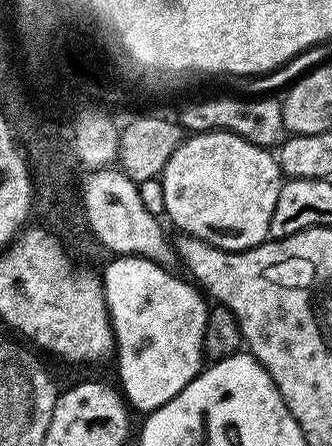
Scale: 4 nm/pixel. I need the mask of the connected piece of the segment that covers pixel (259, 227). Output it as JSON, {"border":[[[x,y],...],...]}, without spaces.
{"border":[[[201,130],[181,139],[178,150],[170,156],[162,173],[167,218],[180,227],[181,233],[195,236],[205,244],[213,244],[226,252],[244,252],[256,248],[269,239],[270,218],[274,218],[274,206],[282,183],[280,161],[269,149],[235,136],[233,132]]]}

